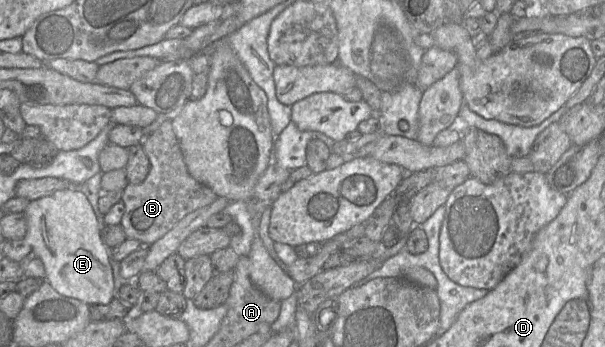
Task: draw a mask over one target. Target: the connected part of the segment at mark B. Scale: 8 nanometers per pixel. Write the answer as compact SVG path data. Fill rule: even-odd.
M171 120L164 121L150 136L145 136L142 147L149 159L150 171L142 183L129 183L123 190L124 214L120 226L126 239L138 240L142 246L148 247L186 215L211 204L217 196L189 174Z

